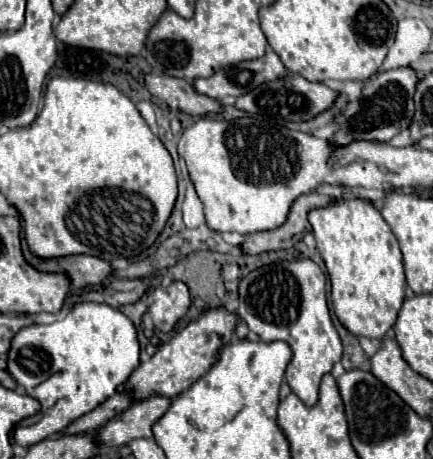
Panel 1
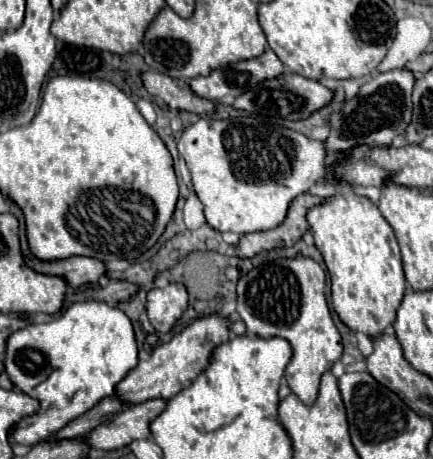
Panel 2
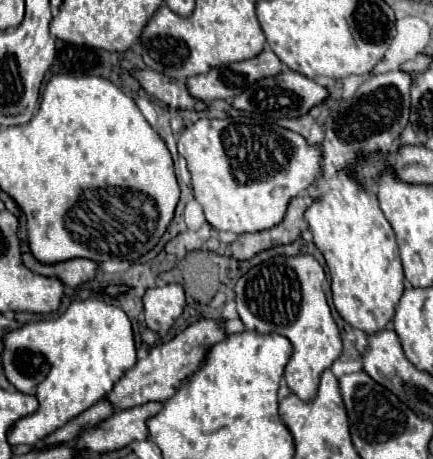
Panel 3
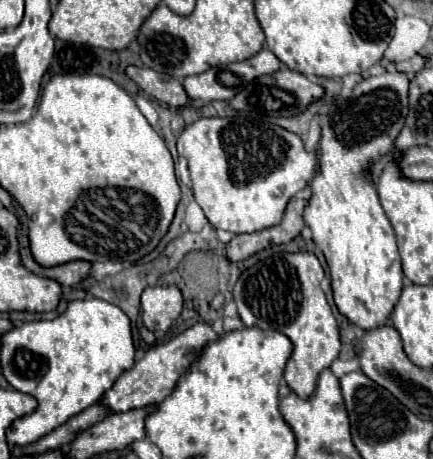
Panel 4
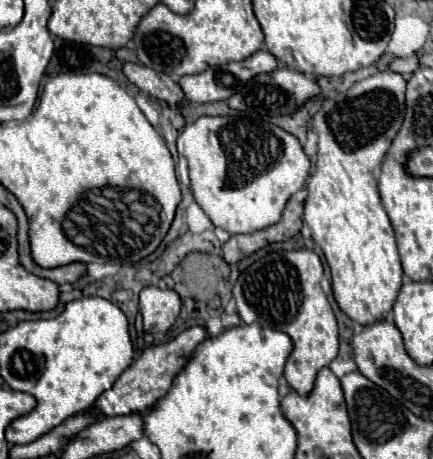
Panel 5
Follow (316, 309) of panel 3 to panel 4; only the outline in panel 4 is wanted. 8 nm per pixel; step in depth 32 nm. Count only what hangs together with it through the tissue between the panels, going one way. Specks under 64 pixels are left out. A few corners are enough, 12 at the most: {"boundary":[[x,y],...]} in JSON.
{"boundary":[[310,252],[244,270],[244,326],[276,330],[294,352],[284,378],[310,398],[340,334]]}

